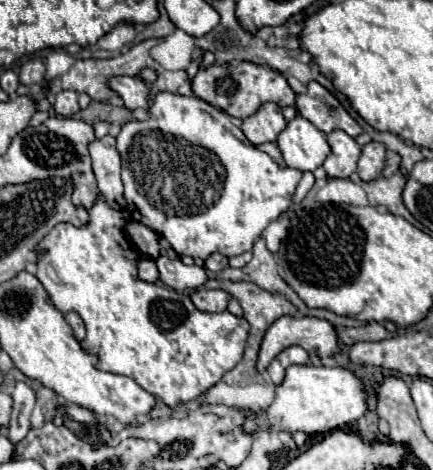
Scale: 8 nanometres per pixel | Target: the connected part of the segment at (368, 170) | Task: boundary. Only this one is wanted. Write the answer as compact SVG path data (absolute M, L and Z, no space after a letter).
M369 142L361 150L361 158L357 164L357 172L361 180L375 180L385 166L385 144Z

